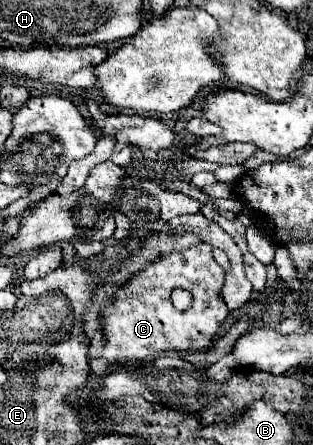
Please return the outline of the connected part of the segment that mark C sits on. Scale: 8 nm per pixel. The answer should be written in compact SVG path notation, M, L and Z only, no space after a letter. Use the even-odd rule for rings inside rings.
M204 244L182 252L170 252L158 256L144 270L136 272L102 310L102 334L104 346L102 356L90 358L90 372L94 376L106 376L114 364L144 362L164 352L192 354L208 350L214 342L214 334L228 316L228 306L222 298L224 272L214 258L204 260ZM184 288L192 292L194 304L186 312L174 310L170 304L170 292Z

